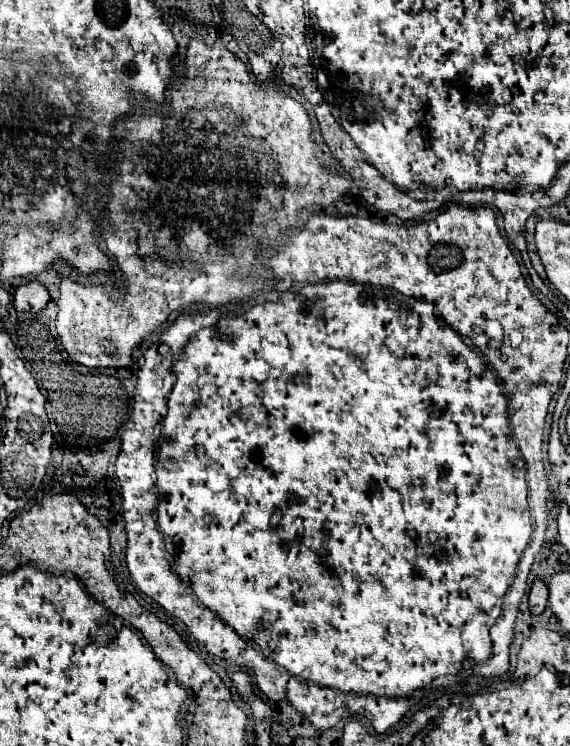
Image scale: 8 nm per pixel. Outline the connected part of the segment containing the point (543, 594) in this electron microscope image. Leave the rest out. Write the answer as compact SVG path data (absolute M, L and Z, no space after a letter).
M536 578L534 586L530 590L530 612L534 612L534 614L544 612L546 602L548 602L548 584L542 582L540 578Z

